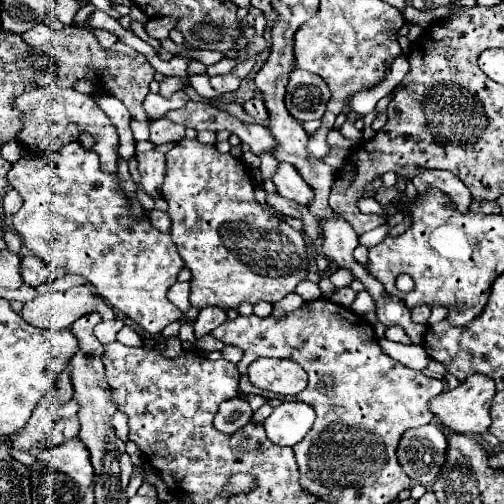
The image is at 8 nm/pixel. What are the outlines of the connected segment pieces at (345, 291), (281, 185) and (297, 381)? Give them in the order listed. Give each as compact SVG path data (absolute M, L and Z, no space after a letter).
M342 288L342 290L336 290L336 294L332 296L332 300L336 302L336 304L340 304L340 306L352 306L352 302L354 302L354 298L356 298L356 290L352 290L352 288Z
M280 164L272 182L276 184L280 196L300 202L302 206L310 206L310 202L314 200L312 186L296 172L296 168L292 164Z
M260 358L248 368L250 382L256 388L272 390L276 394L298 394L306 388L308 374L300 364L292 360L276 360L276 358Z

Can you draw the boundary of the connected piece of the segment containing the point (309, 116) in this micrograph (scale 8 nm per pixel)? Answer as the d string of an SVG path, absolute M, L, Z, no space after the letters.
M300 68L292 72L290 82L286 86L284 104L298 122L320 120L324 116L328 100L330 90L320 76Z

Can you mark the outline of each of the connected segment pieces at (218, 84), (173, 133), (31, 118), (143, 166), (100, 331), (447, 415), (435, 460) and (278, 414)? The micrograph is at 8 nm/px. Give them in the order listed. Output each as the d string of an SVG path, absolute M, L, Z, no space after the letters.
M232 73L224 75L212 76L210 84L214 90L218 90L220 94L226 94L226 92L236 92L238 86L240 86L240 78L232 76Z
M166 118L150 122L150 142L152 144L160 146L160 144L168 144L168 142L178 142L182 138L184 138L184 126L174 124Z
M28 84L20 96L14 98L14 106L22 112L22 130L18 132L18 142L28 148L38 148L44 156L52 156L60 152L60 148L68 142L78 142L82 132L94 138L92 150L100 156L100 170L108 174L118 172L118 132L112 126L110 118L102 112L96 104L94 96L80 94L72 88L58 88L58 86L36 86Z
M150 150L150 152L138 152L136 154L138 160L138 172L140 172L140 188L156 198L160 194L160 186L162 186L162 176L164 176L164 158L162 152L158 150Z
M110 320L110 322L100 322L94 330L96 338L102 342L102 344L110 344L110 342L116 342L116 334L118 330L124 326L122 320Z
M472 374L464 384L460 384L454 390L442 392L440 396L436 396L428 408L434 414L436 422L444 428L448 428L450 432L456 434L482 434L488 432L490 426L490 402L494 398L494 382L488 376L482 374Z
M430 422L416 430L408 430L398 446L398 462L404 472L422 486L436 480L446 462L448 438Z
M284 402L264 420L264 430L270 442L278 446L294 446L314 424L314 410L304 402Z

